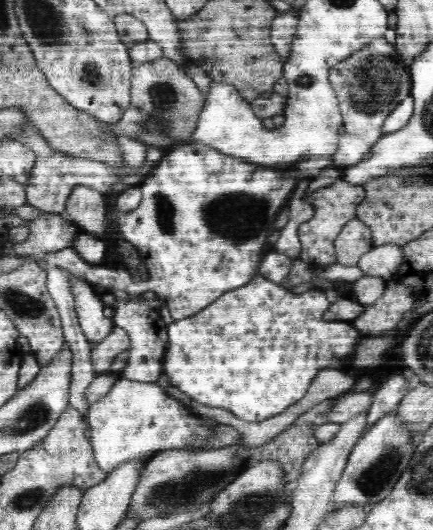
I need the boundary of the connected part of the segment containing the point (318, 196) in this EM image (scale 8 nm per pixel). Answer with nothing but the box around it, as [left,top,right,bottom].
[298,178,365,266]

